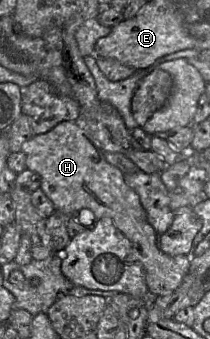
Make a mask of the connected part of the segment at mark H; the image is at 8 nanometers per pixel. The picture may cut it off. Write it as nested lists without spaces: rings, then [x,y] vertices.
[[[63,121],[57,124],[49,132],[34,135],[23,143],[21,152],[26,156],[26,168],[37,173],[41,179],[40,189],[53,202],[55,209],[65,214],[77,217],[77,221],[83,224],[77,210],[89,209],[96,219],[108,217],[115,226],[130,240],[133,254],[140,261],[145,273],[145,280],[152,297],[167,295],[176,290],[189,272],[190,255],[170,256],[164,253],[158,245],[158,234],[147,220],[146,212],[139,200],[138,194],[124,181],[123,173],[104,159],[104,155],[90,138],[90,135],[82,128],[78,121]]]

